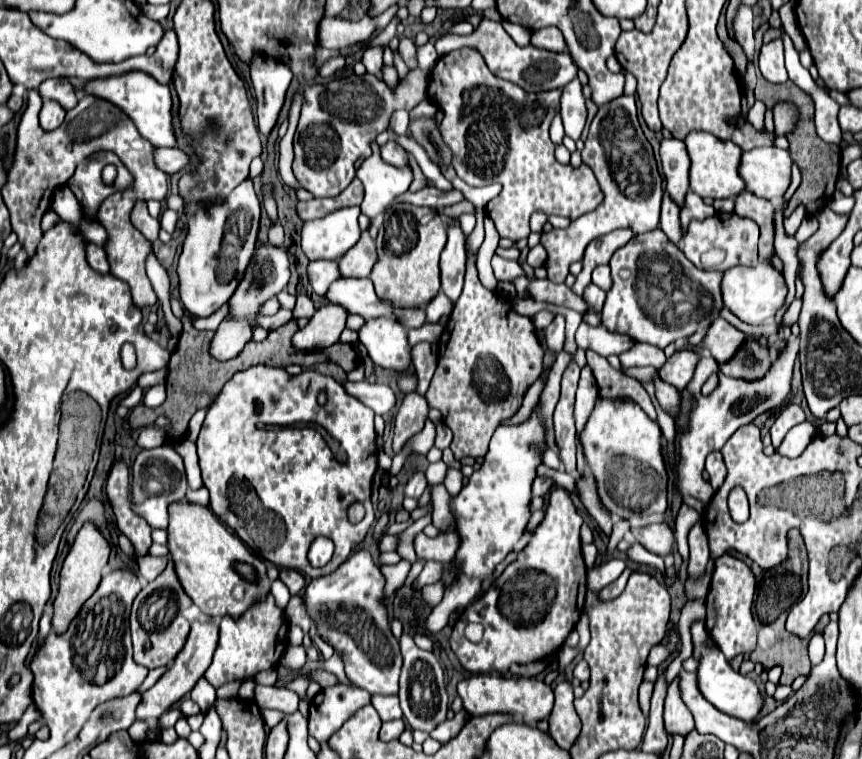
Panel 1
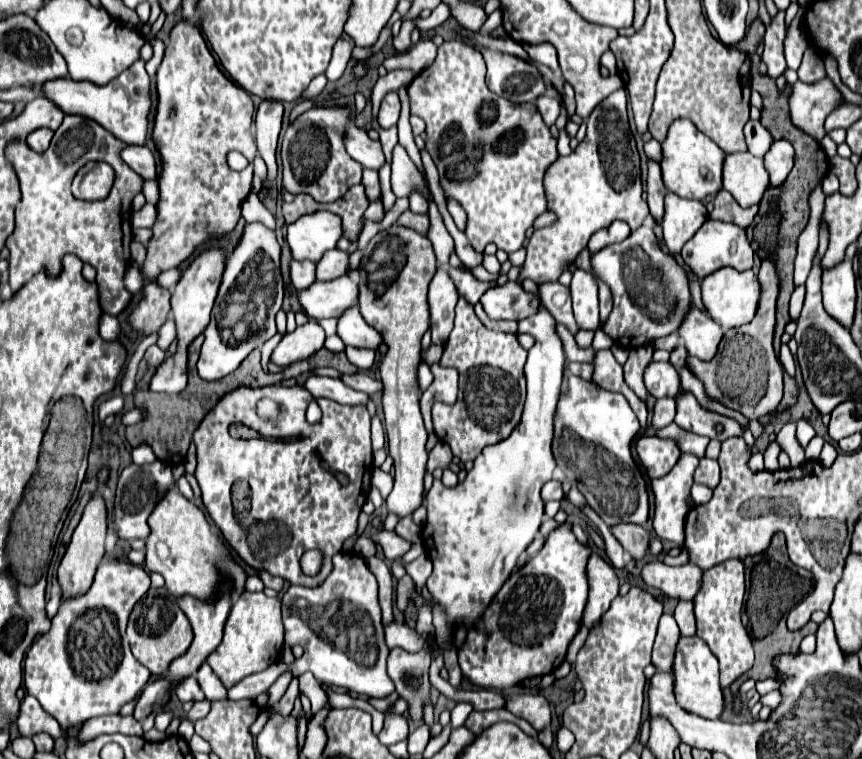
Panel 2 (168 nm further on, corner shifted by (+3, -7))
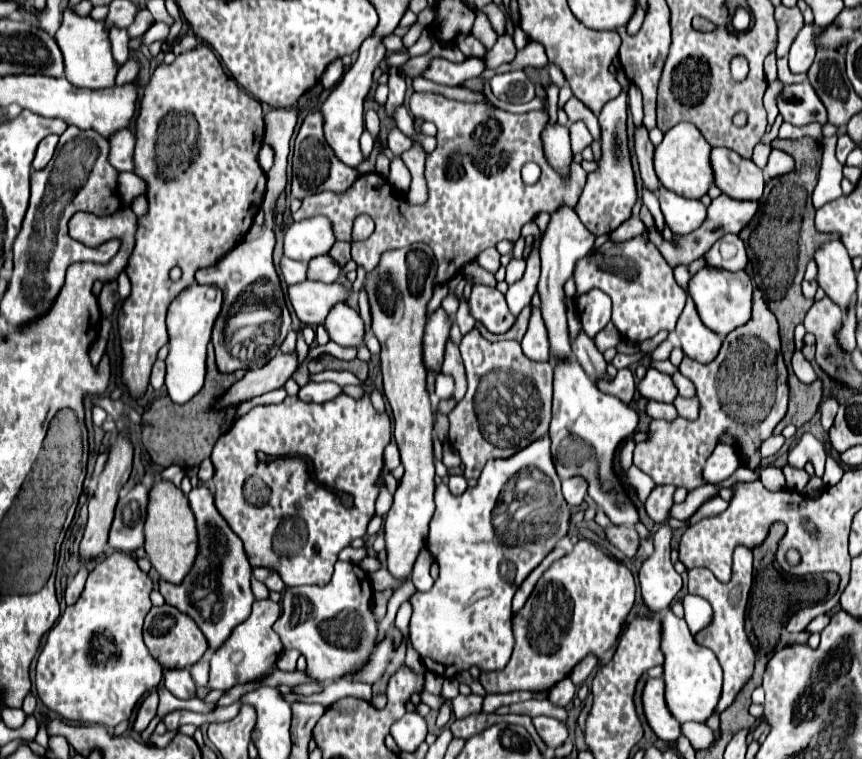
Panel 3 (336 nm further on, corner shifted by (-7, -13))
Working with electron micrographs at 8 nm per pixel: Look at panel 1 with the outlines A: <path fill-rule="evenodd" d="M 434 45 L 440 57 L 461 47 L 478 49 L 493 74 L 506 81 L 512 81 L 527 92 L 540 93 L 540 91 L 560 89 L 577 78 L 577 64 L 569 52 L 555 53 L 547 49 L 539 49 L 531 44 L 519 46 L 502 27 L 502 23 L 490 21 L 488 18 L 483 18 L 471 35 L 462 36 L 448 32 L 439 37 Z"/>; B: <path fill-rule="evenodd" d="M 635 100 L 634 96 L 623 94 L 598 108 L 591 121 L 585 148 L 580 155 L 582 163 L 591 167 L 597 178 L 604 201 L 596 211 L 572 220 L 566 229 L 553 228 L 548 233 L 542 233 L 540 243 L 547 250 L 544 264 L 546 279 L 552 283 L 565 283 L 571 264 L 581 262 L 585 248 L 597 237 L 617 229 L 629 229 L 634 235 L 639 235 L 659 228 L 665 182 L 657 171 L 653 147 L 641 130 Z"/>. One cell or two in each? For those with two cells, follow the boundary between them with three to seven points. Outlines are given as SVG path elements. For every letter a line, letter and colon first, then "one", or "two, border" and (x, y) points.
A: one
B: one

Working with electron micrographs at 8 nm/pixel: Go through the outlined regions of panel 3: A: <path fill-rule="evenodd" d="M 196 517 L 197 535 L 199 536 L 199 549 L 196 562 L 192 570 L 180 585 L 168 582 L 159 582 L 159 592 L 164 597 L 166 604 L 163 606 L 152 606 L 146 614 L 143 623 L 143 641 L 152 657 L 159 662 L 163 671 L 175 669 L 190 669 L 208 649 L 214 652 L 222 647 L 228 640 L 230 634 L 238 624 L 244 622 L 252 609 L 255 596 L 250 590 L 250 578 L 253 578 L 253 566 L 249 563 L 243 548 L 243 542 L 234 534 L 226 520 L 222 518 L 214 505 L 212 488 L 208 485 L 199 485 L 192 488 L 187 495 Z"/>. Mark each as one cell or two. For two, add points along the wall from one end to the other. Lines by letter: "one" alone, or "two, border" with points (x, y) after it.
A: two, border (166, 604), (168, 603), (176, 607), (195, 623), (207, 641), (207, 648)

